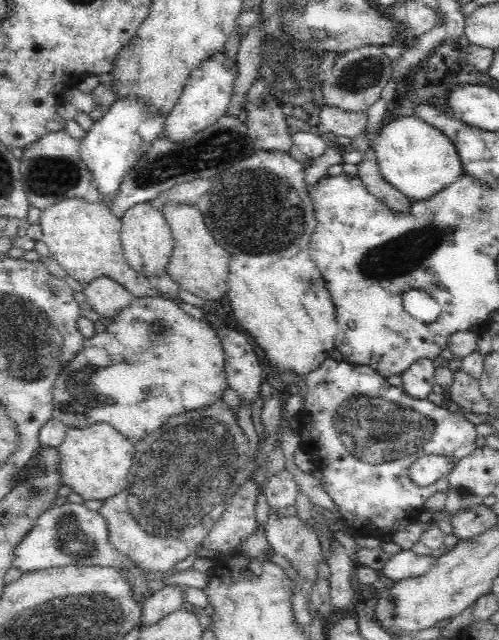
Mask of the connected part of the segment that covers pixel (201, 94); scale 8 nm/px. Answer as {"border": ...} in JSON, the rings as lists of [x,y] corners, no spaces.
{"border":[[[224,52],[214,54],[212,58],[203,62],[195,72],[190,74],[182,94],[177,98],[177,104],[165,117],[165,130],[161,132],[161,136],[172,144],[180,144],[190,140],[196,132],[213,126],[222,116],[227,115],[237,72],[237,62],[227,58]]]}

